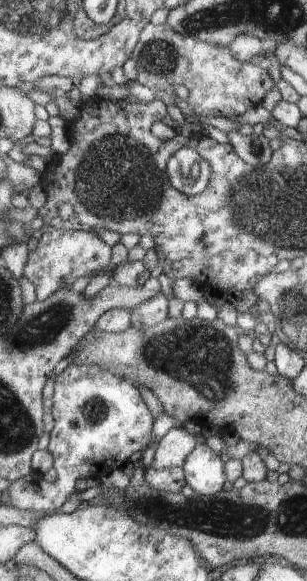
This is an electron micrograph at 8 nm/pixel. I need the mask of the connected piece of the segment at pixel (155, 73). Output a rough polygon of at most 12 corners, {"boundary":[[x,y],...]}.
{"boundary":[[148,24],[137,81],[190,92],[203,116],[245,115],[275,80],[229,45]]}

